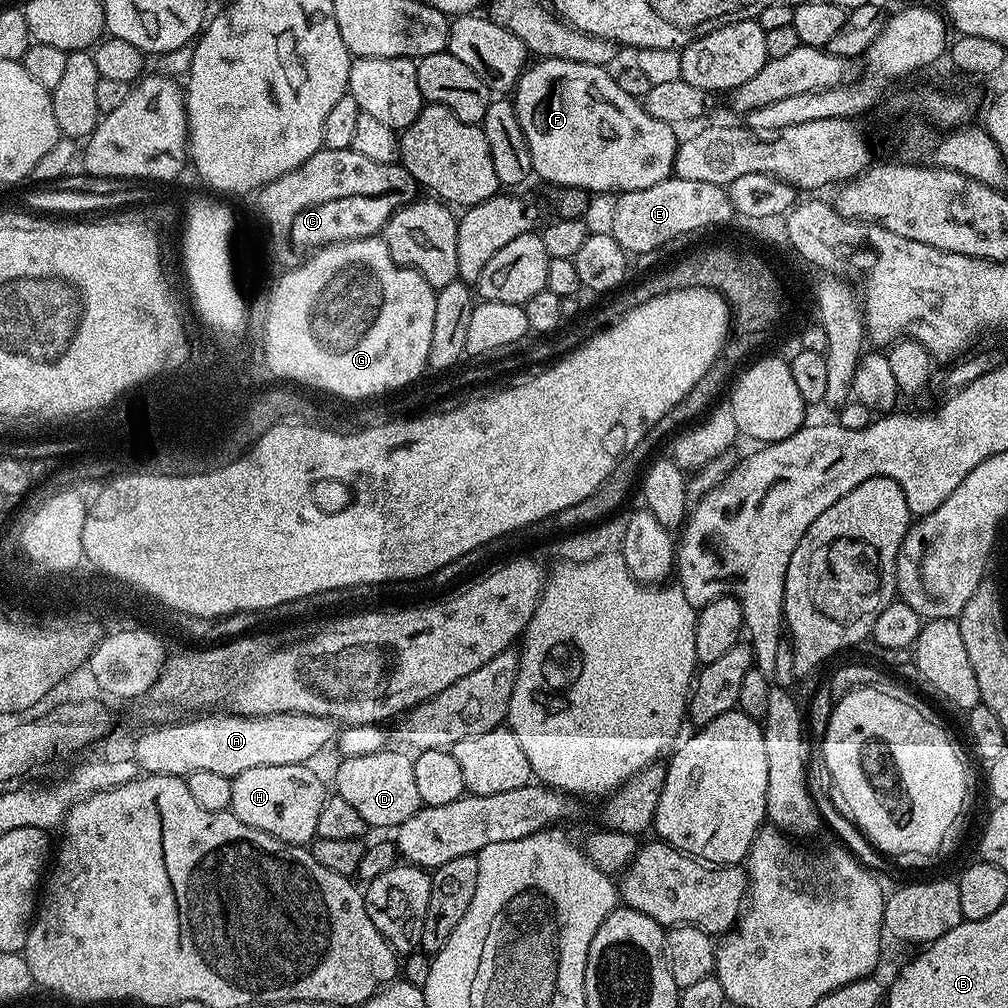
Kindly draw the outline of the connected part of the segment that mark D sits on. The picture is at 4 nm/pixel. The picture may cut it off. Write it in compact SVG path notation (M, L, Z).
M385 750L361 756L345 756L336 768L335 795L346 798L346 802L350 802L350 806L362 814L369 829L395 830L422 807L414 782L413 757L407 751L399 751Z

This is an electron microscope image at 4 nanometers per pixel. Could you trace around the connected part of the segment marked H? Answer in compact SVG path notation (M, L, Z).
M308 764L294 766L254 766L254 770L242 770L242 774L232 777L231 811L246 826L254 826L287 844L307 845L316 836L318 814L326 799L324 784L318 773Z

